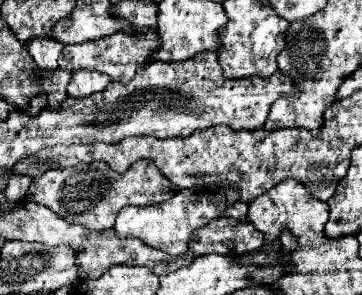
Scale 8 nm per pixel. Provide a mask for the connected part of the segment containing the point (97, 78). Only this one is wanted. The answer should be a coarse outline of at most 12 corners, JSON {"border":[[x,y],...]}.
{"border":[[81,69],[67,87],[71,97],[103,91],[109,75]]}

